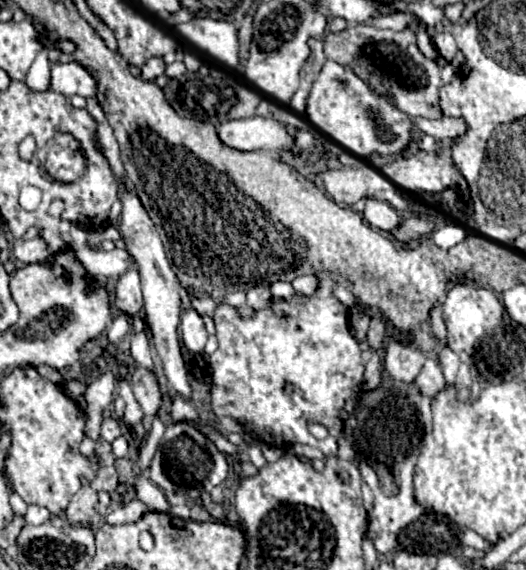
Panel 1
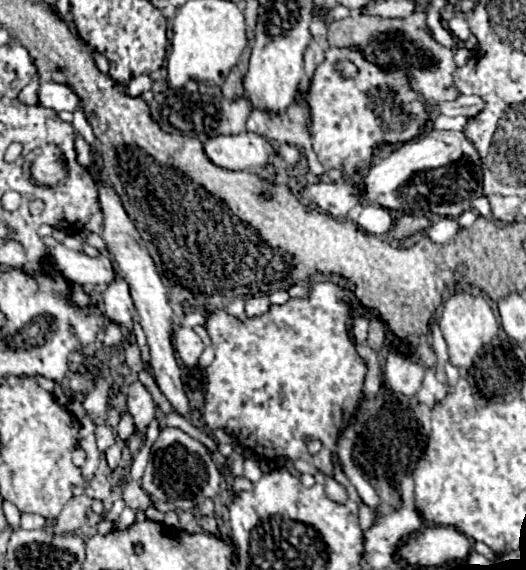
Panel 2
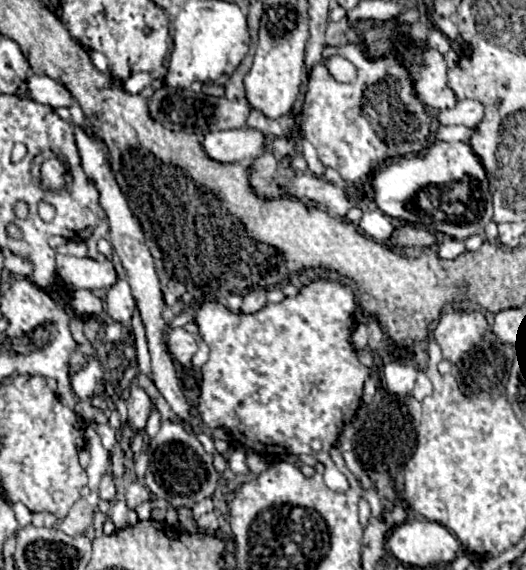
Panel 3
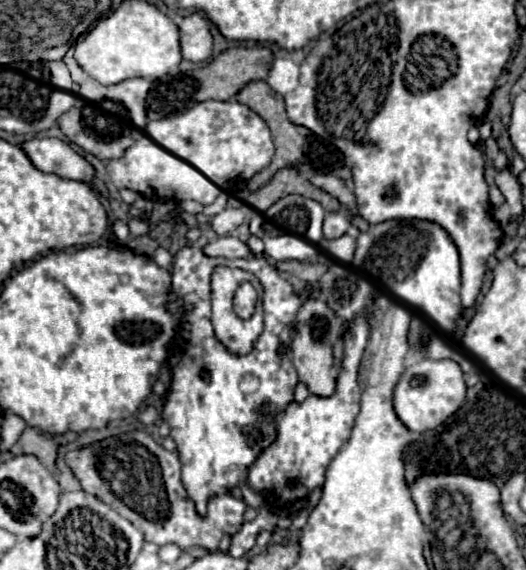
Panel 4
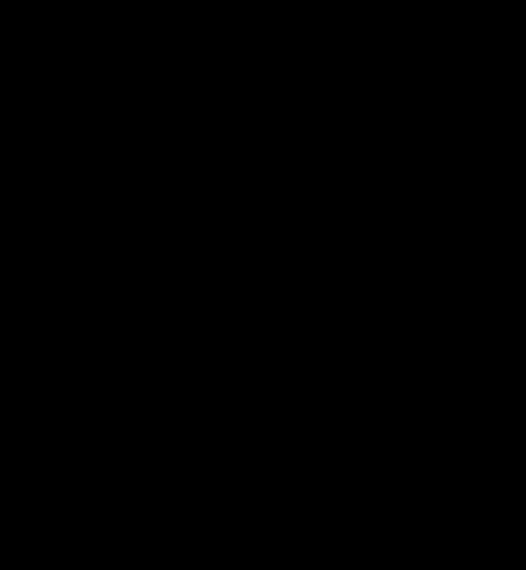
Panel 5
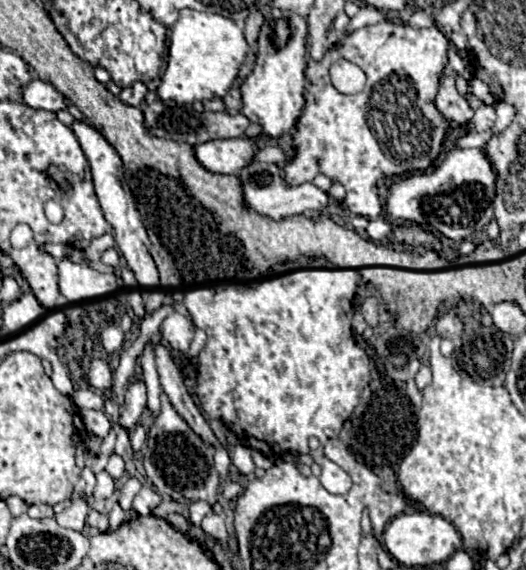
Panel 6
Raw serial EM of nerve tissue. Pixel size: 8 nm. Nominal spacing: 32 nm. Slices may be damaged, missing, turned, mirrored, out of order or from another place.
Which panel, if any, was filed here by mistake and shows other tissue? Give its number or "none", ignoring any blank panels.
4

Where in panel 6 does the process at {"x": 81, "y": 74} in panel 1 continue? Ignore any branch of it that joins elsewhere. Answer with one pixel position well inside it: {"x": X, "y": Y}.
{"x": 40, "y": 95}

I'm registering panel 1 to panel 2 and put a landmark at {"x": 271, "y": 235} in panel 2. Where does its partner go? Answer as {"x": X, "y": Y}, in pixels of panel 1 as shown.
{"x": 275, "y": 216}

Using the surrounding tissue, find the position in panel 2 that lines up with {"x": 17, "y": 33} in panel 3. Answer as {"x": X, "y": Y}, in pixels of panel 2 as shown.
{"x": 25, "y": 41}

